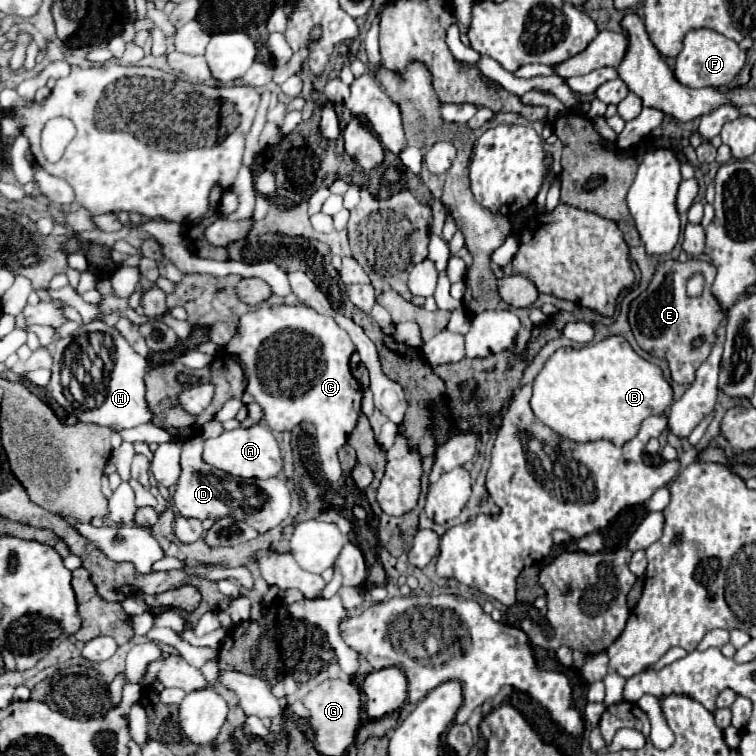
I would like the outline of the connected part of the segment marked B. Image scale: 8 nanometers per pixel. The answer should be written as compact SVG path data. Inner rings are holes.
M607 337L599 343L573 349L563 347L557 349L539 375L533 381L533 395L531 395L531 409L535 417L551 427L561 437L575 441L575 443L587 443L587 441L599 441L609 439L615 445L623 445L629 439L633 439L639 431L639 425L643 419L651 415L661 415L671 405L673 391L669 383L663 379L661 369L643 357L639 357L631 345L623 337Z

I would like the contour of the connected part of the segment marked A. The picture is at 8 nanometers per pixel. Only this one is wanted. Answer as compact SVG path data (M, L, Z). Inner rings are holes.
M259 423L249 429L239 427L233 431L223 431L219 437L207 439L203 459L221 471L227 471L233 477L271 479L283 471L283 457L281 457L279 443L277 443L275 435L271 433L271 429L265 425L259 425Z

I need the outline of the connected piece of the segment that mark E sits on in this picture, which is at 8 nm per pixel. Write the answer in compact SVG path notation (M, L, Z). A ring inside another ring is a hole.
M689 259L687 263L661 261L647 291L641 293L631 303L631 309L629 309L629 323L631 323L633 335L639 343L639 347L655 357L663 355L663 359L669 363L671 379L679 385L689 385L693 381L691 373L695 373L695 369L711 353L713 341L715 341L715 331L725 317L719 301L711 293L713 279L715 279L715 267L707 261L701 261L701 259ZM695 273L705 277L705 291L701 297L687 295L687 281ZM695 337L705 339L703 347L691 349L691 339L695 339Z

